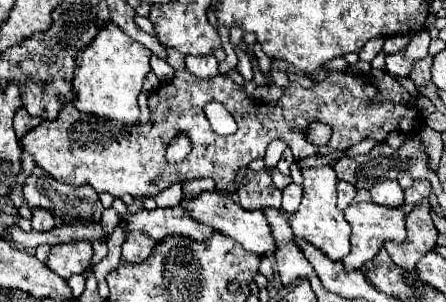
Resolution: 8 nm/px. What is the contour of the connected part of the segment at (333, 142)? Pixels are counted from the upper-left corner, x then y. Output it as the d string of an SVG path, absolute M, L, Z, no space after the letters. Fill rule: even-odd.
M183 68L175 72L171 82L161 84L153 94L153 112L147 124L135 124L127 132L127 128L121 130L115 122L81 114L65 104L55 120L41 122L19 142L23 150L35 158L37 166L47 170L59 182L71 186L91 184L97 192L109 192L119 198L123 194L157 196L175 180L195 178L213 178L219 190L233 190L235 172L251 160L261 158L269 142L275 138L283 138L293 150L293 156L303 160L313 154L327 156L333 150L347 150L365 138L385 142L393 130L403 134L415 134L419 130L421 114L417 108L393 102L373 102L375 98L377 90L367 76L331 72L323 82L317 82L311 88L291 84L285 88L285 94L277 104L265 104L249 98L229 76L219 74L209 80L199 80ZM213 100L221 102L237 120L239 130L235 134L219 136L211 130L203 108ZM317 120L331 120L333 126L333 136L325 146L315 146L307 140L307 130ZM299 128L303 128L303 132L299 132ZM181 132L191 138L193 150L187 160L171 166L165 160L165 148Z

